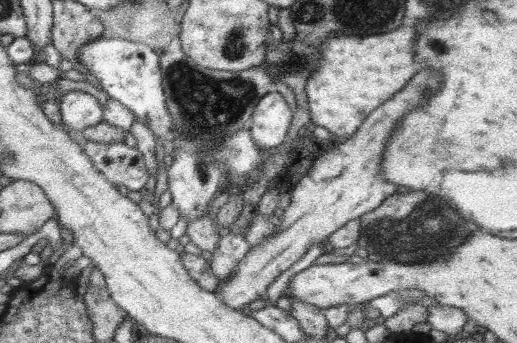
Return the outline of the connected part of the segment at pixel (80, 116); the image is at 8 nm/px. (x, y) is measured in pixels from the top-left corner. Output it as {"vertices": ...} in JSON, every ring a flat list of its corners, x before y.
{"vertices":[[70,91,61,98,59,104,61,119,71,130,84,130,101,122,103,107,90,93]]}

